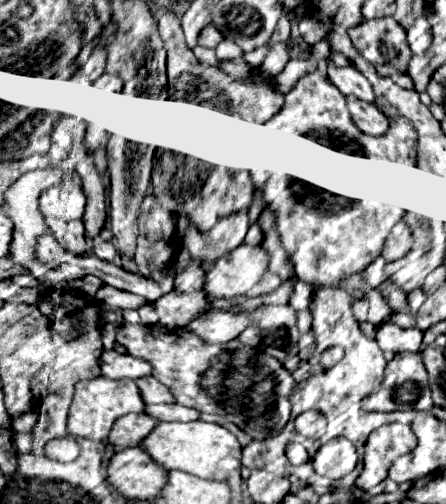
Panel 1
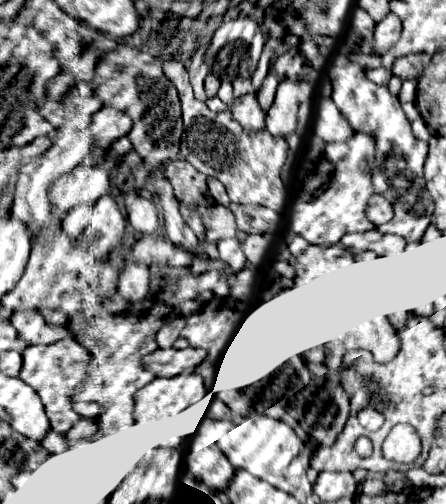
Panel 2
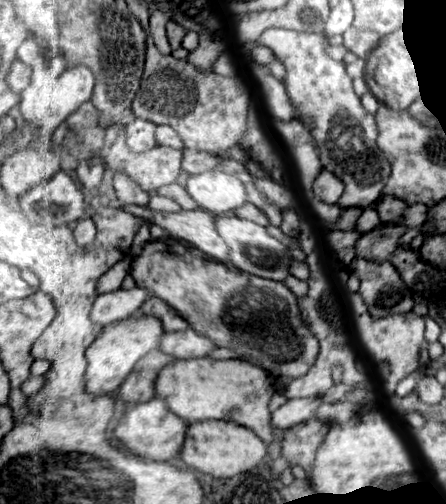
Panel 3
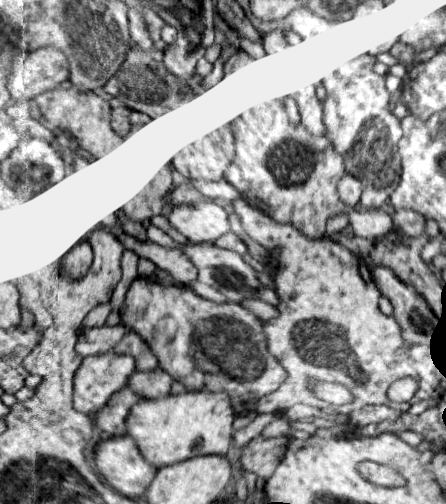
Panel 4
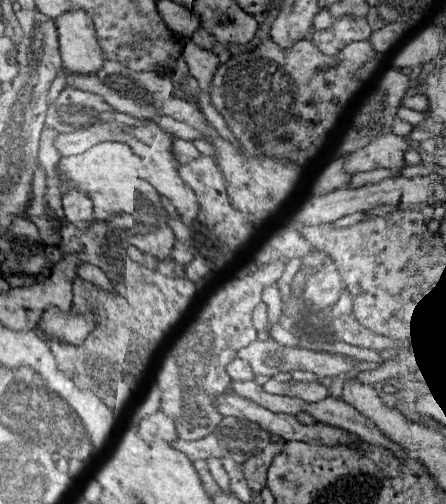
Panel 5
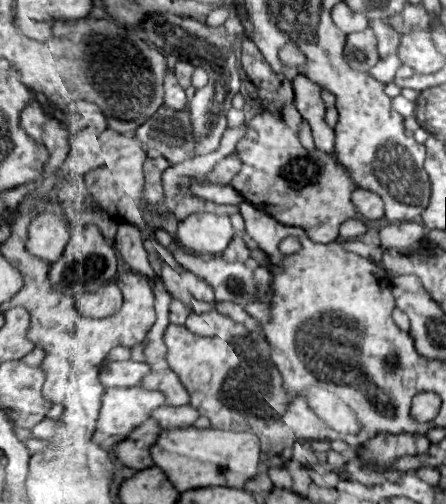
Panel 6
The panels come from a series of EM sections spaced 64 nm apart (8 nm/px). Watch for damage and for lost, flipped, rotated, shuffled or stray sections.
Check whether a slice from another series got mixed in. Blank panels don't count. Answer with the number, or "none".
5

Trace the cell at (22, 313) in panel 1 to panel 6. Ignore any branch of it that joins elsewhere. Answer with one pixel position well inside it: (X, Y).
(14, 389)

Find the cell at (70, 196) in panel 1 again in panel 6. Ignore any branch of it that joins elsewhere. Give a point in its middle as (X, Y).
(48, 236)

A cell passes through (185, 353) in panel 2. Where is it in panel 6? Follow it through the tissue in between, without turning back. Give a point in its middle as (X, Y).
(128, 373)

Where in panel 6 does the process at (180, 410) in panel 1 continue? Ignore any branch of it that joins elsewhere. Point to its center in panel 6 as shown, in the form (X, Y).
(170, 417)

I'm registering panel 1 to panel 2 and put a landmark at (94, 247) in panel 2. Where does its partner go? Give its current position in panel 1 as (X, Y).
(64, 250)

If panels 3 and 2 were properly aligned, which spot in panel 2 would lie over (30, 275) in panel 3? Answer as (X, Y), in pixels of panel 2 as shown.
(56, 322)

